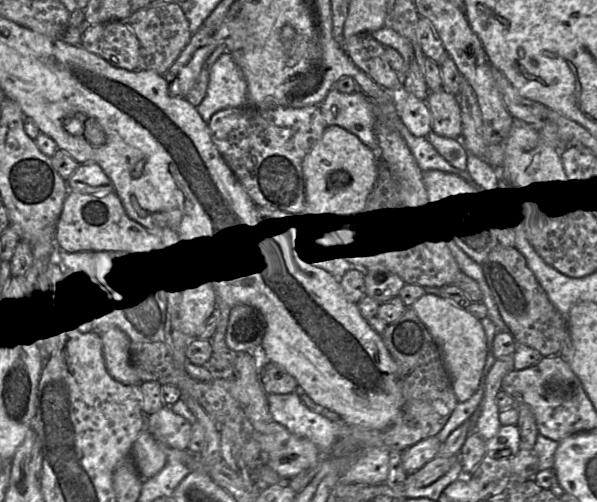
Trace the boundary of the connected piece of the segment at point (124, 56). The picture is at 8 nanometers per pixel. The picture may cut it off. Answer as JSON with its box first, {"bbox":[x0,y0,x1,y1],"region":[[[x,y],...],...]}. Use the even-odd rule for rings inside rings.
{"bbox":[80,21,140,70],"region":[[[125,21],[86,25],[80,45],[114,67],[140,70],[139,41]]]}

